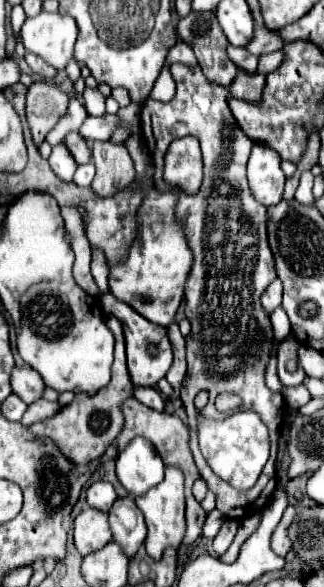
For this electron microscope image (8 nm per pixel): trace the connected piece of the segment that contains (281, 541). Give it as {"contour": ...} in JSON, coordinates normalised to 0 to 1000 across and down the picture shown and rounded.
{"contour":[[[889,862],[883,872],[877,872],[877,879],[870,879],[870,886],[864,886],[864,893],[858,893],[858,899],[852,899],[852,906],[846,906],[840,934],[846,934],[846,940],[858,947],[883,947],[895,940],[895,934],[901,934],[901,920],[889,913],[889,899],[895,899],[907,879],[914,879],[914,865]]]}

